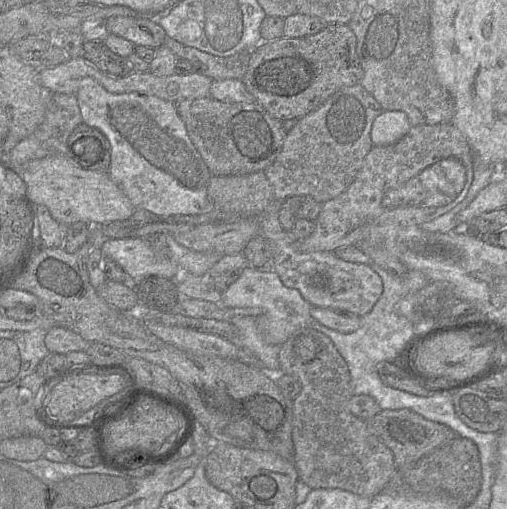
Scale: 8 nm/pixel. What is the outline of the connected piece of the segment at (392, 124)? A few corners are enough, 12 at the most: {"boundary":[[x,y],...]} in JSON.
{"boundary":[[383,111],[372,124],[373,146],[401,140],[410,128],[404,112]]}

